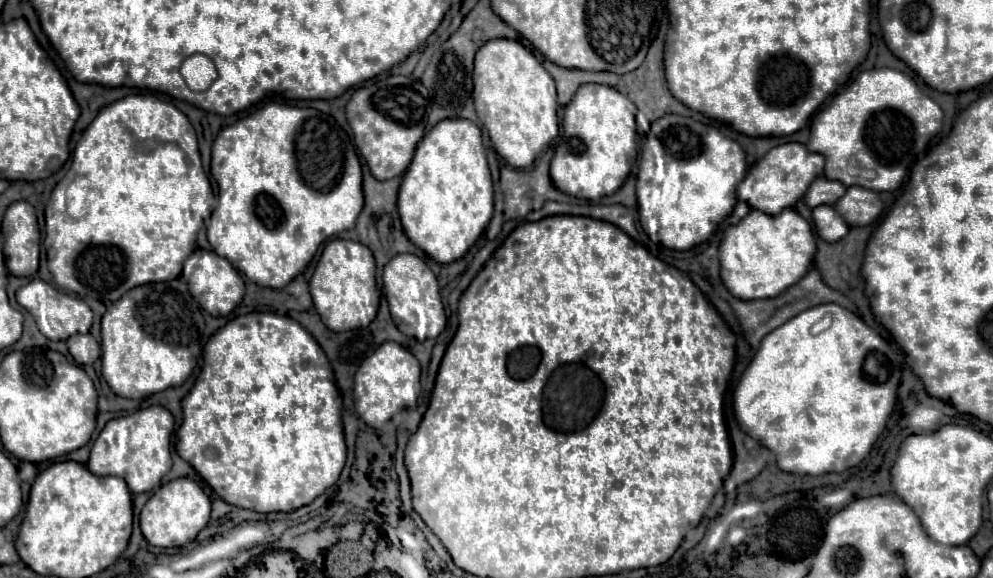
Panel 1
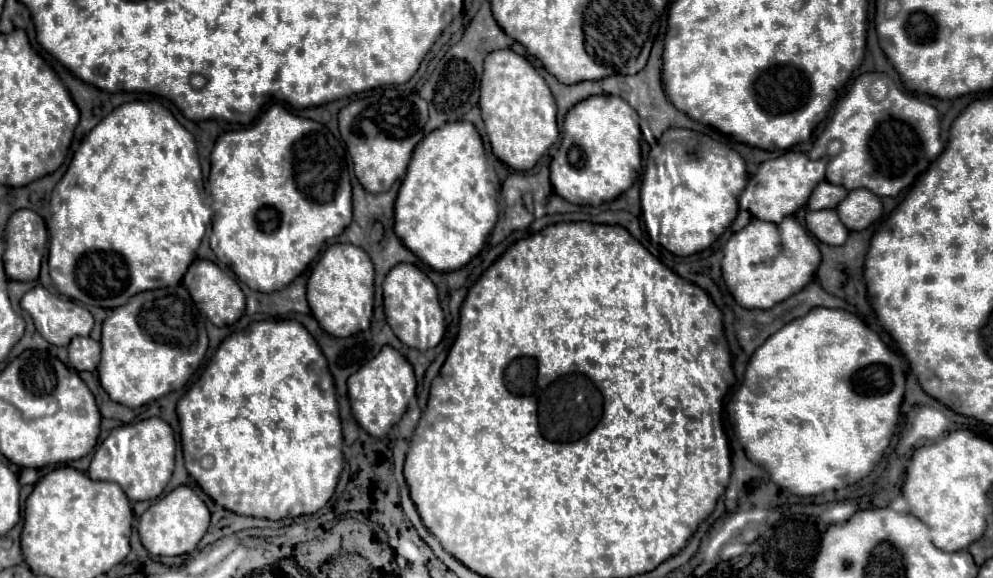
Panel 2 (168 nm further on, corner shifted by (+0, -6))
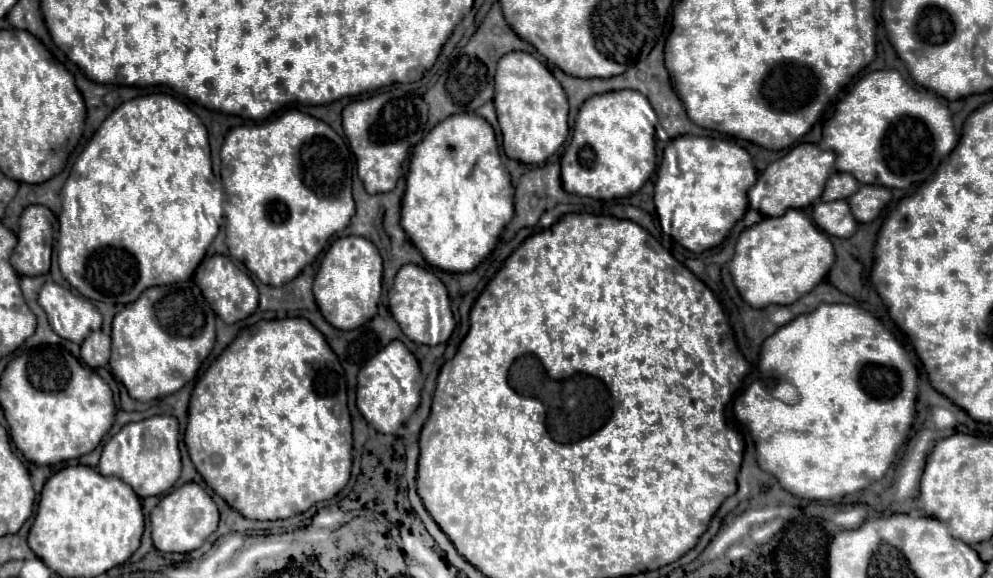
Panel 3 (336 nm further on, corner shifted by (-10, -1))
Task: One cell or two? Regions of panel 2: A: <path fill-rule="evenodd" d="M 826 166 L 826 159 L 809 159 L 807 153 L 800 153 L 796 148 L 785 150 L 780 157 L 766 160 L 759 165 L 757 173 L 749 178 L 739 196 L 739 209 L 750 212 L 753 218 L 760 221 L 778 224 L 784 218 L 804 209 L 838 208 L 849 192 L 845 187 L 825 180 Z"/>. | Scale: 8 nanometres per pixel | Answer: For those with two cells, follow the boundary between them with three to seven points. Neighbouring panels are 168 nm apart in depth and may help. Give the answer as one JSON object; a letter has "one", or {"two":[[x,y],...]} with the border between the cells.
{"A":{"two":[[824,180],[809,194],[806,208]]}}

